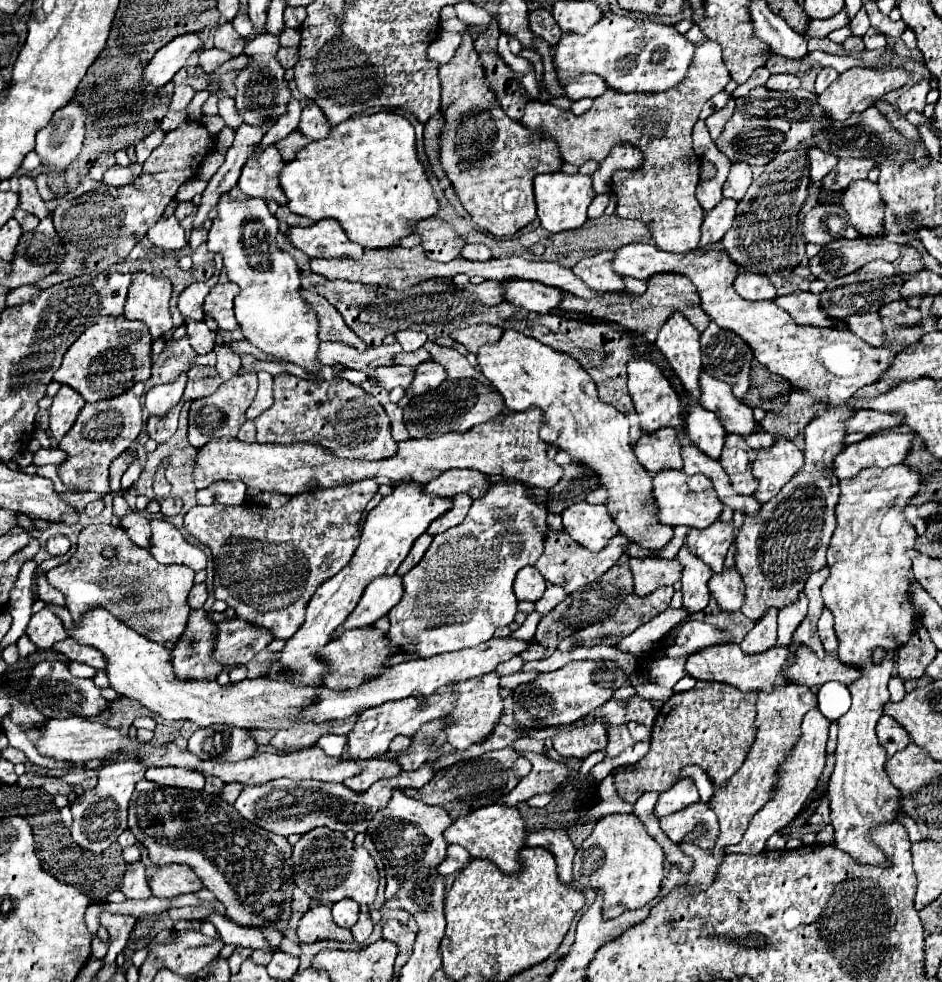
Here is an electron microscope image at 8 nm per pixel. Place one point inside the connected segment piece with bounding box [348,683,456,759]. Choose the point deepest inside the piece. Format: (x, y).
(375, 728)

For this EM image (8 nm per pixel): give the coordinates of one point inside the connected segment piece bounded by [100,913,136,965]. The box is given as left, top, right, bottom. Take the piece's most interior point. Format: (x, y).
(119, 926)

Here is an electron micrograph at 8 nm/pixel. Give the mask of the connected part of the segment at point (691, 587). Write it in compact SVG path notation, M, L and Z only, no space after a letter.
M682 547L678 553L680 563L684 563L682 571L682 609L686 613L698 613L704 611L704 607L710 601L710 591L708 591L708 581L712 577L712 569L696 559L688 547Z

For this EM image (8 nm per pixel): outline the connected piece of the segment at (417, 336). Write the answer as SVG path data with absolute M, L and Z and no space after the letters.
M412 329L398 331L398 333L394 333L394 337L396 337L396 341L402 345L404 351L416 351L416 349L422 347L422 345L426 343L426 339L428 339L426 333L422 333L422 331L412 331Z

